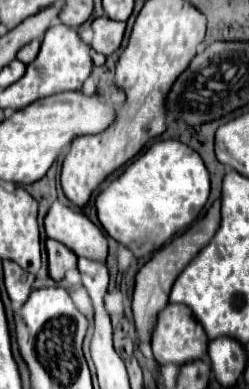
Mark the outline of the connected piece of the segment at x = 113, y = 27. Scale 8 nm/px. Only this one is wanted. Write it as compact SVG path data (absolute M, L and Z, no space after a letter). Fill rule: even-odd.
M102 16L92 22L92 30L94 30L94 38L92 38L90 46L100 54L110 56L114 50L120 48L126 24L114 22L114 20L108 20L106 16Z

